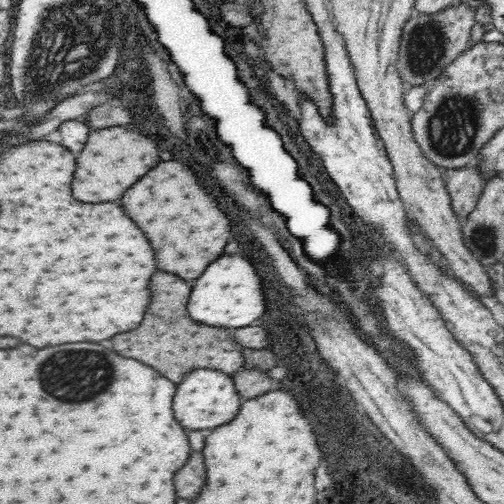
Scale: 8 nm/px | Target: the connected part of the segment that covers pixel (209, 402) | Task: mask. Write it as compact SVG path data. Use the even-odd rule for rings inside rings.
M194 370L184 382L178 384L174 396L174 414L176 420L190 430L212 430L228 424L239 413L241 396L236 392L235 382L224 372L216 370Z

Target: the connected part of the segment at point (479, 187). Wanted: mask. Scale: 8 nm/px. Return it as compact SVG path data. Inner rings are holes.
M464 167L459 169L445 169L442 171L452 209L459 220L465 220L467 216L476 208L480 195L485 187L482 175L478 173L478 168Z

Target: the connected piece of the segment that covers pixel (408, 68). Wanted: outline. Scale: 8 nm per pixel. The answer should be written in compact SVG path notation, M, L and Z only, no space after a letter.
M466 6L450 8L436 18L429 18L412 10L412 18L404 25L401 36L400 54L397 70L407 90L414 86L430 86L444 72L444 69L470 50L474 45L470 39L470 30L475 24L475 14Z

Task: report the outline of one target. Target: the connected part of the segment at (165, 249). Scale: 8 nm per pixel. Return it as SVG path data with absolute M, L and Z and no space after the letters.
M160 162L150 174L140 178L122 196L122 206L130 218L146 232L156 252L158 266L180 278L196 280L210 262L224 254L230 238L230 220L216 198L184 162Z

